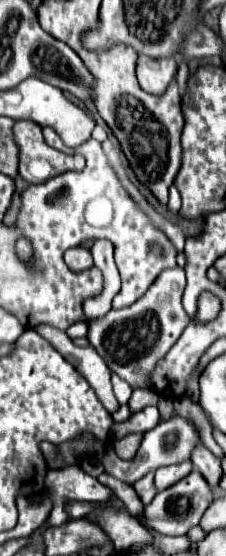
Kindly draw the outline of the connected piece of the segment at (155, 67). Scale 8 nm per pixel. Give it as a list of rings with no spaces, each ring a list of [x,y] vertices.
[[[138,56],[138,68],[136,76],[142,86],[142,90],[150,94],[164,94],[170,82],[176,78],[178,72],[178,60],[174,58],[142,58]]]

